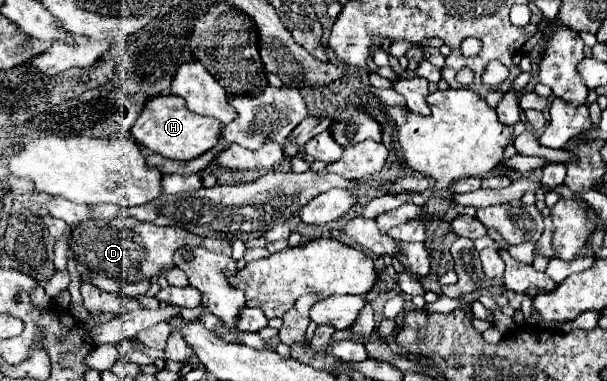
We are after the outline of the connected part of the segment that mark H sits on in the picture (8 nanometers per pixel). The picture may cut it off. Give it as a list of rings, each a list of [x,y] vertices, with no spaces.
[[[174,94],[156,96],[144,104],[142,114],[132,126],[132,134],[144,148],[172,160],[194,160],[200,154],[212,150],[220,138],[220,122],[210,116],[198,116],[186,110],[184,100]]]

